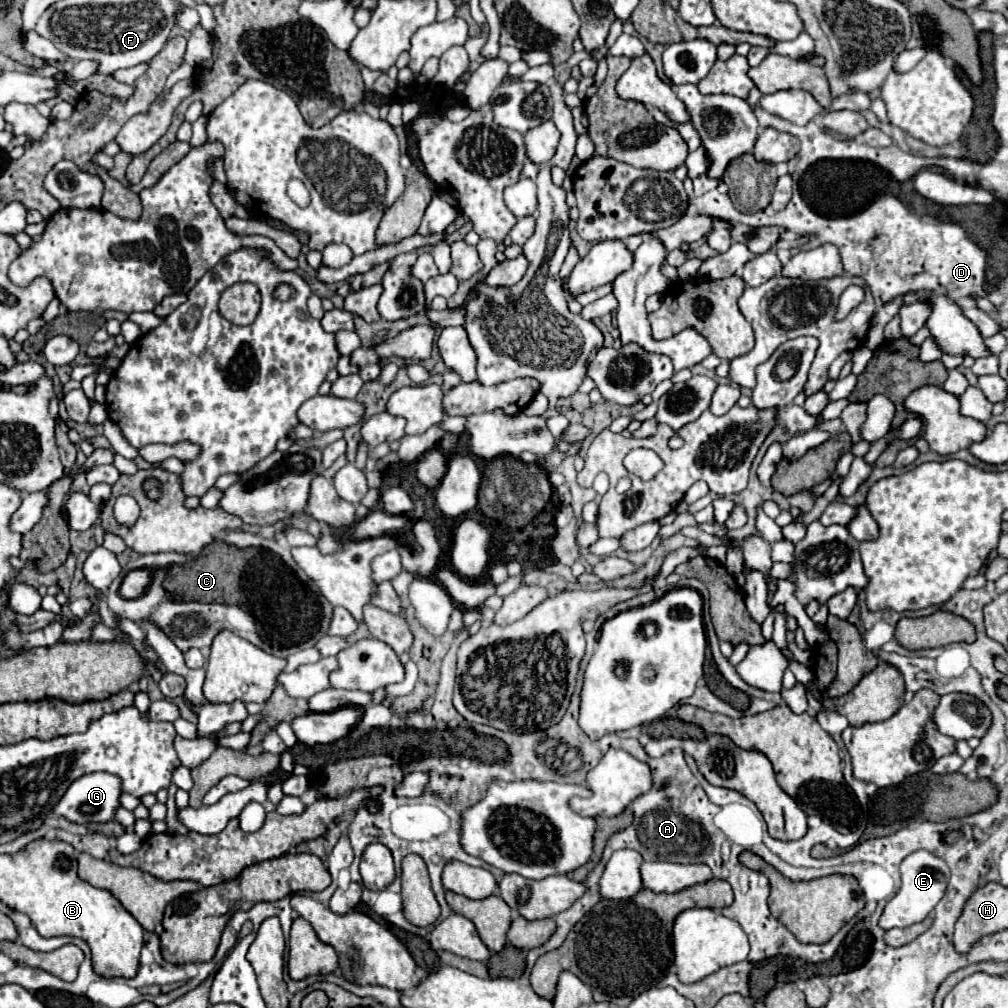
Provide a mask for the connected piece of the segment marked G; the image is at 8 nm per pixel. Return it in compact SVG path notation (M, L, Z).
M107 772L85 774L75 780L65 796L53 806L51 814L75 824L109 822L119 808L121 780Z

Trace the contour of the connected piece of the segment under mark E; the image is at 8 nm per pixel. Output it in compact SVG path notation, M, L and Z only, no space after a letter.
M917 850L917 852L909 854L901 862L901 888L887 902L887 906L885 906L885 910L879 918L879 926L883 930L893 930L893 928L907 928L911 924L925 920L927 914L943 898L947 882L949 882L949 866L941 858L937 858L937 856L933 856L931 852L925 852L925 850Z

